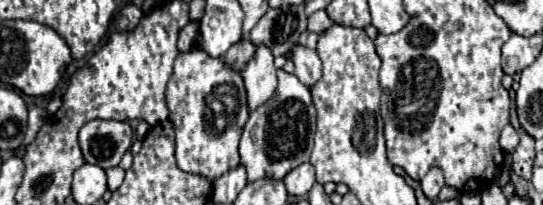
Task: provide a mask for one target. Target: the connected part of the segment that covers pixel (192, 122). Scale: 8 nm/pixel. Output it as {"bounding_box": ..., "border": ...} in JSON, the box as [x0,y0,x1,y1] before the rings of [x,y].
{"bounding_box":[167,47,249,179],"border":[[[201,47],[179,53],[167,83],[167,107],[177,133],[175,159],[179,169],[219,179],[225,171],[235,169],[241,163],[237,147],[249,117],[247,91],[241,73],[227,65],[223,57],[211,57]]]}

